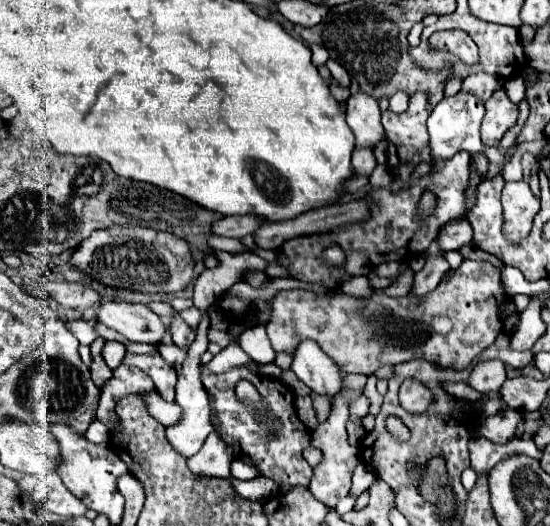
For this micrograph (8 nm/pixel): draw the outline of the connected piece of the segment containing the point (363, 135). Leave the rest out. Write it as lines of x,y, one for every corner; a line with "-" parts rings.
356,92
348,98
346,122
356,136
356,148
374,148
378,140
384,138
382,122
380,122
380,106
378,100
370,94

